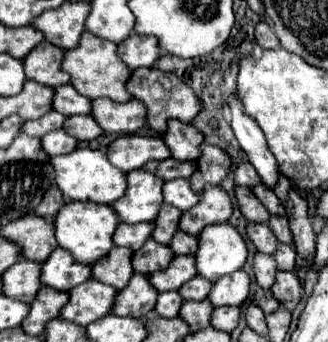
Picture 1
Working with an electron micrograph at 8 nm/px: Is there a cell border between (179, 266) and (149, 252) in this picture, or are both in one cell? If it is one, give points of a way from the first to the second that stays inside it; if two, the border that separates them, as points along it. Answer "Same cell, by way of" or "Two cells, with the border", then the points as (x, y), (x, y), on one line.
Two cells, with the border (148, 276), (154, 274), (156, 271), (162, 271), (162, 269), (168, 267), (170, 261), (175, 256)

